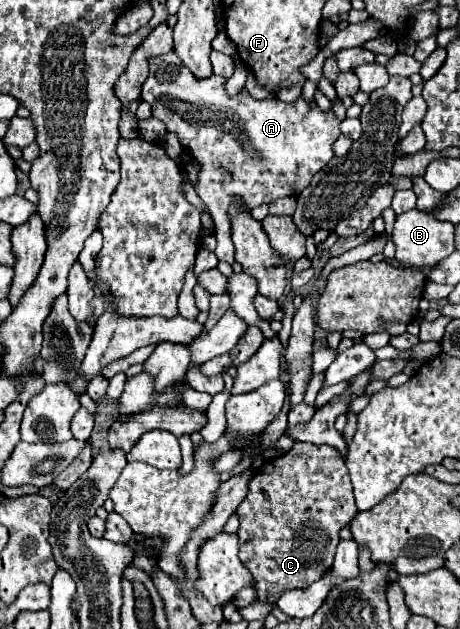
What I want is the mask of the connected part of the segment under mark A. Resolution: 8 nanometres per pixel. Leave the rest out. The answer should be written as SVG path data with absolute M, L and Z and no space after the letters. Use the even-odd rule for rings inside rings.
M174 51L150 59L150 77L142 85L142 101L152 107L152 117L156 115L170 133L178 135L182 147L198 161L198 181L194 189L198 197L206 203L214 227L216 227L216 257L218 261L234 263L234 245L232 245L232 223L228 207L232 203L242 203L244 211L250 211L258 205L272 203L280 197L296 197L312 181L312 177L334 157L332 145L340 137L340 119L332 111L322 111L312 101L308 103L302 95L294 103L284 103L278 97L272 99L254 99L246 89L236 95L226 93L226 77L210 75L206 79L196 79L188 71L188 81L184 81L184 65Z

